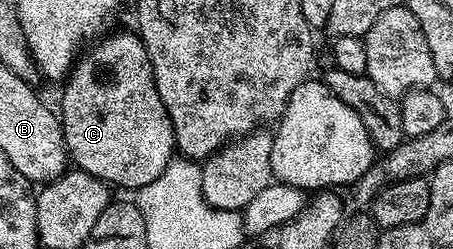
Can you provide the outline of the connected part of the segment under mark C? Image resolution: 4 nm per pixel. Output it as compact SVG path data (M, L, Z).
M135 31L114 33L96 40L86 50L88 53L84 52L71 66L65 78L62 86L63 113L61 109L63 138L67 144L67 156L74 168L101 179L109 186L120 185L123 189L138 191L153 183L153 179L157 179L157 175L161 175L161 171L165 171L165 167L171 164L177 153L175 132L169 111L165 111L165 103L161 103L161 95L157 95L153 67L143 40Z

